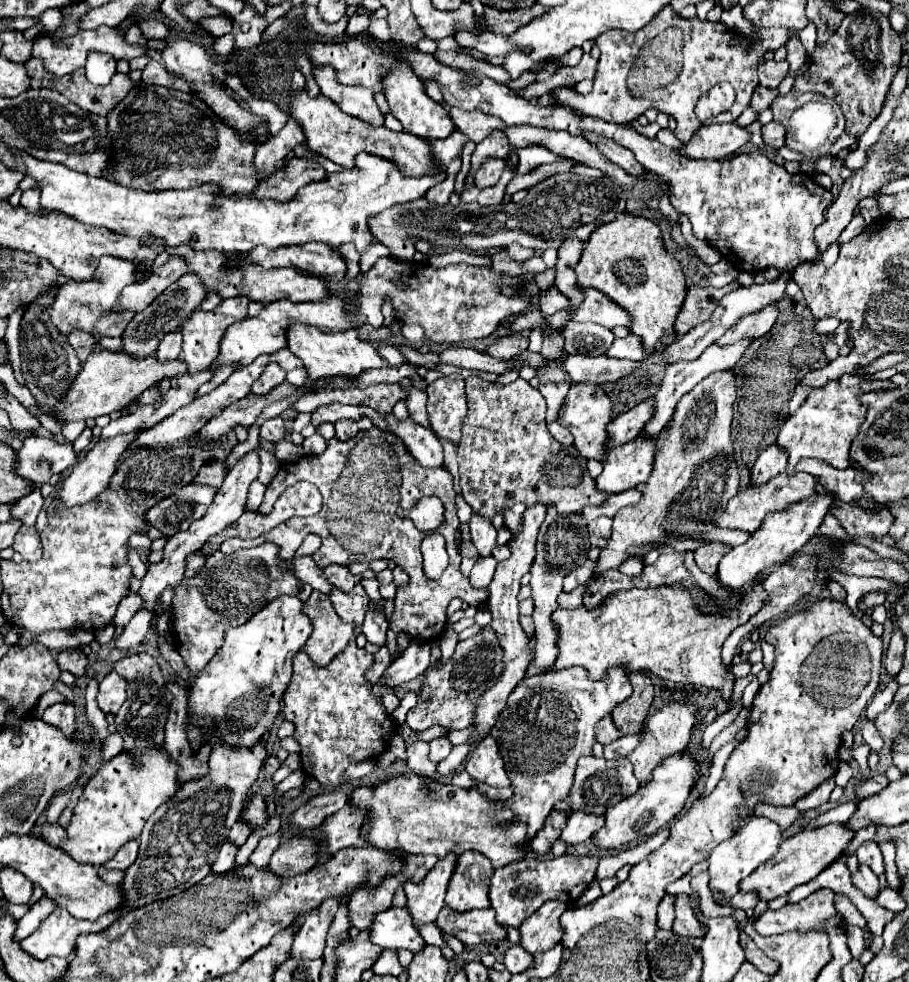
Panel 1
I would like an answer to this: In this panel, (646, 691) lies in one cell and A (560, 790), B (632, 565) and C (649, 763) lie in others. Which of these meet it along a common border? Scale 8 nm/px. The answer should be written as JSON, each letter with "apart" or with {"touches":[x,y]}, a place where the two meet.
{"A":{"touches":[628,697]},"B":"apart","C":{"touches":[644,723]}}

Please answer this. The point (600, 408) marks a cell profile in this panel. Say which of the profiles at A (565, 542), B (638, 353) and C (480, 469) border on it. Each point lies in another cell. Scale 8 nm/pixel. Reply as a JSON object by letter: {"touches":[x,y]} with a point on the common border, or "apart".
{"A":"apart","B":"apart","C":{"touches":[579,452]}}

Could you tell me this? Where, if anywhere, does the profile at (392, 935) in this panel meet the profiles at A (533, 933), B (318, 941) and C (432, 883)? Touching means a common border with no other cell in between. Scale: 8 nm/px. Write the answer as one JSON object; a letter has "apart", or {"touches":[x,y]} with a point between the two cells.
{"A":"apart","B":"apart","C":{"touches":[411,918]}}

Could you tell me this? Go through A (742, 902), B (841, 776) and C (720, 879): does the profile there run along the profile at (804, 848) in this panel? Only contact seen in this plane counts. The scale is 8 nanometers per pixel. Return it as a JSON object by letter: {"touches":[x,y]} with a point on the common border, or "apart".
{"A":{"touches":[751,892]},"B":"apart","C":{"touches":[760,865]}}

